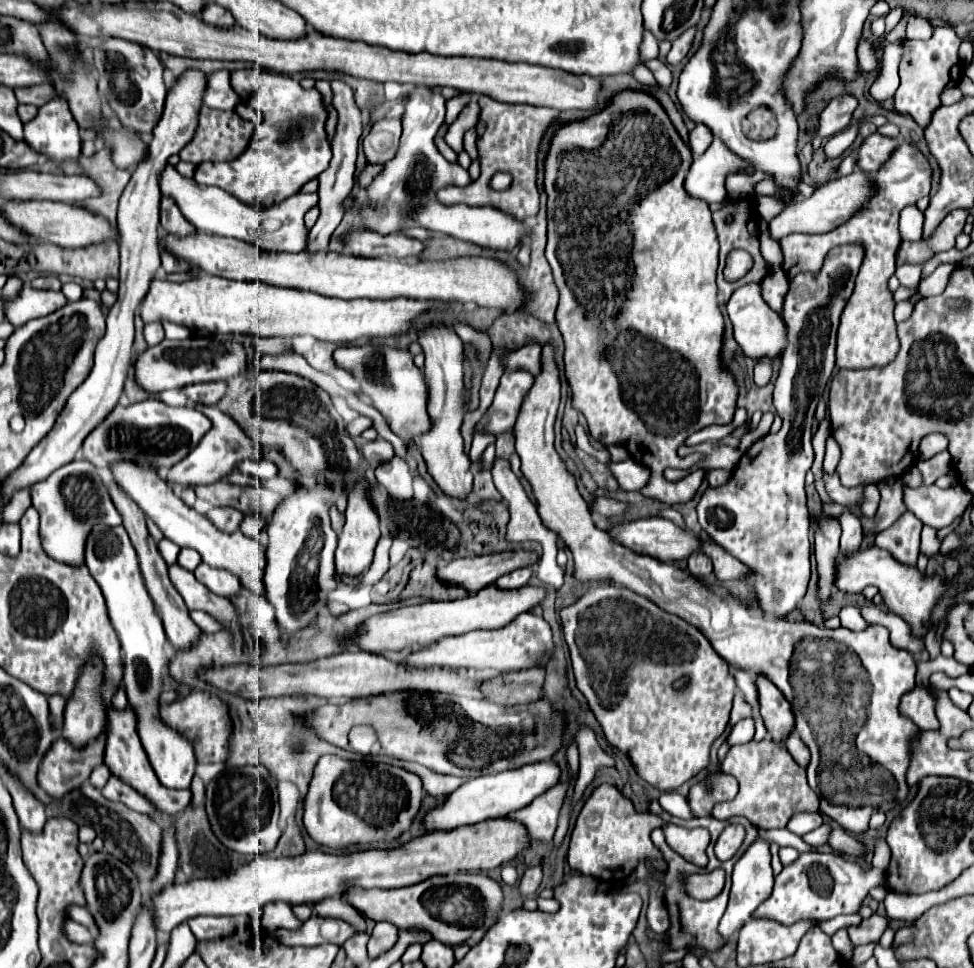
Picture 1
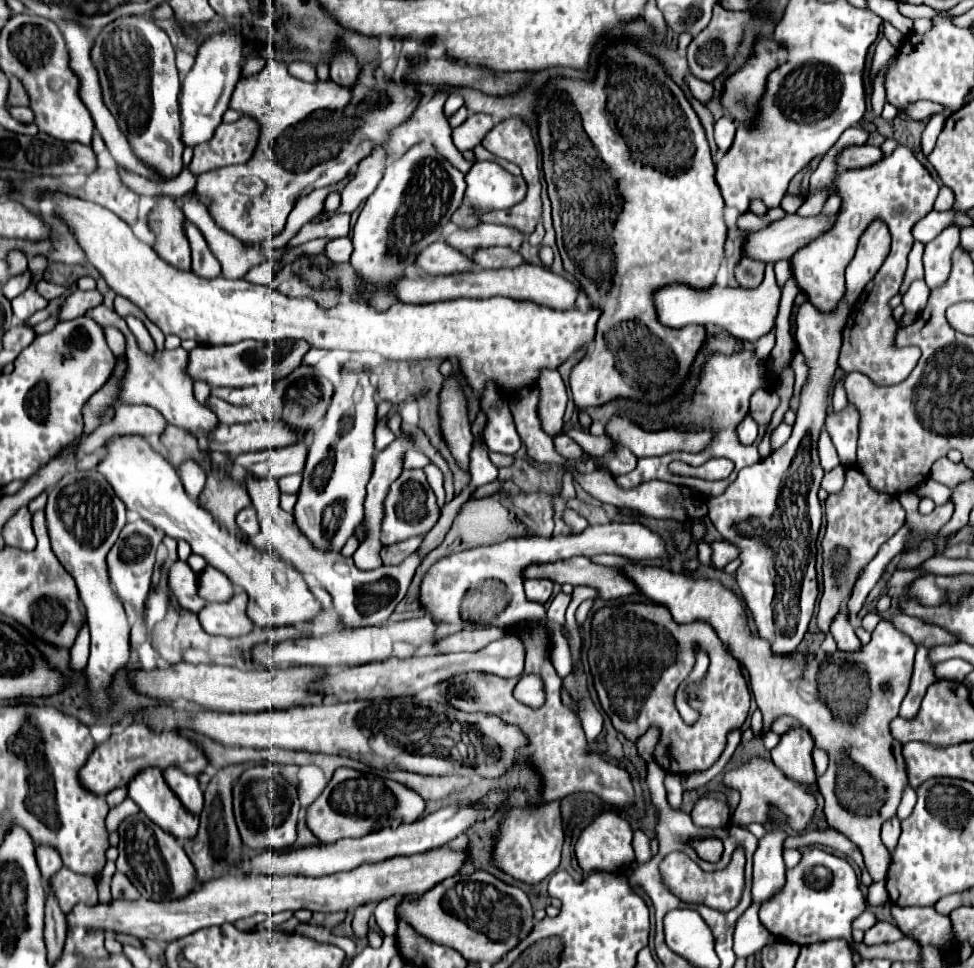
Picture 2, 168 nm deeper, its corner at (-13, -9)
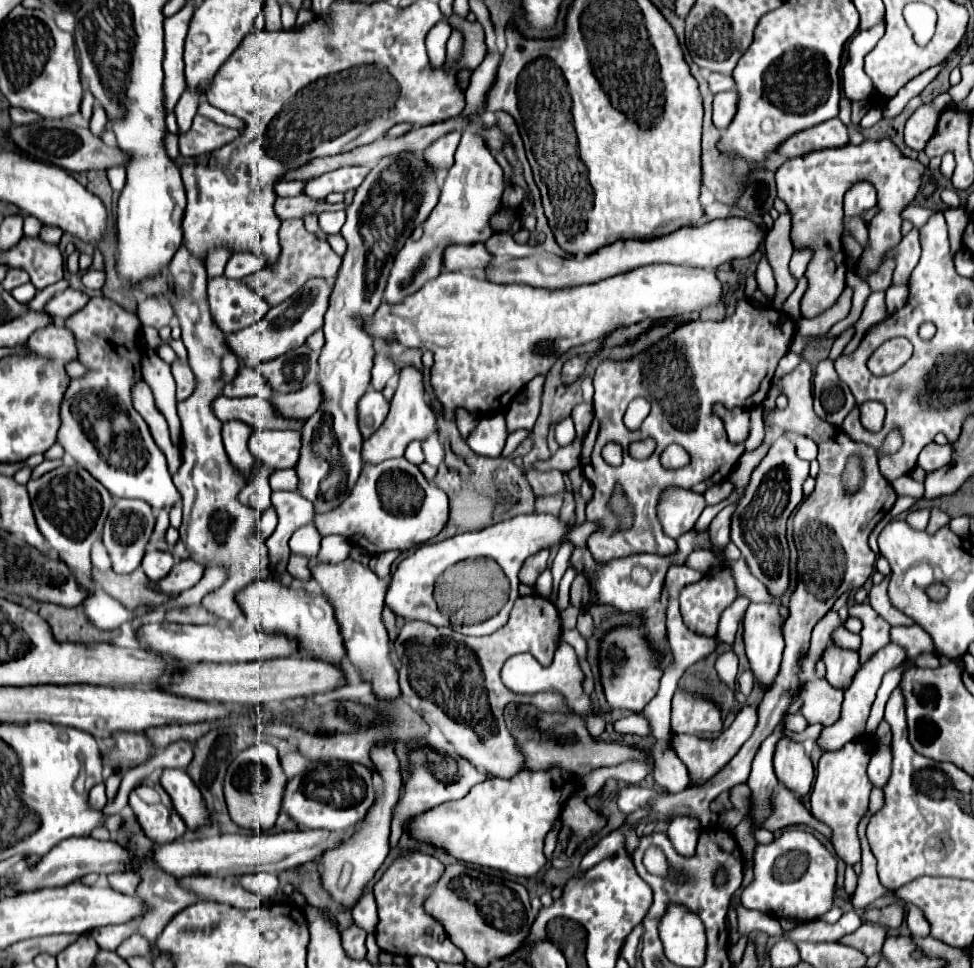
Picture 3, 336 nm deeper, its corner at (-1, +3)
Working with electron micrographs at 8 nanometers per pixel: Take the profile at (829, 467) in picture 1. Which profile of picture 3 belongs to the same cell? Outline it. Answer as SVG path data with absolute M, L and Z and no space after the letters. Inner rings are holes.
M821 360L813 374L813 396L815 396L815 412L823 420L841 426L843 418L855 406L855 398L847 384L843 384L833 368L833 360Z

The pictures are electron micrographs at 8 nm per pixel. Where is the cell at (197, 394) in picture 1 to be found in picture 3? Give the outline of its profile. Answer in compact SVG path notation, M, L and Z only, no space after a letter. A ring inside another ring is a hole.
M241 366L237 378L223 388L223 396L227 396L227 398L263 396L263 398L269 400L273 396L273 392L267 386L267 380L263 380L263 374L259 372L259 368Z

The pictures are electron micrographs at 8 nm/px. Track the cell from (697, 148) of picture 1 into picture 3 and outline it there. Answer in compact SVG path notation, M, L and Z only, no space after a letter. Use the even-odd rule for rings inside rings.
M729 90L729 92L721 92L721 94L715 94L715 100L713 100L713 124L719 128L719 130L725 130L733 116L735 116L735 110L737 110L737 92L735 90Z

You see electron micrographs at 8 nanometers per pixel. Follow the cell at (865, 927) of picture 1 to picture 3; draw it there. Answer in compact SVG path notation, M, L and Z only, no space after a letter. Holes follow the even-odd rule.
M891 904L885 908L873 908L873 910L867 910L861 918L875 922L875 924L883 924L885 928L899 928L903 918L905 918L905 908L901 904Z

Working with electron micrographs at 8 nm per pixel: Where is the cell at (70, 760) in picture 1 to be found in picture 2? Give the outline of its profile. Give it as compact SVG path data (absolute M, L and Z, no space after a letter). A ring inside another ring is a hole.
M133 722L119 734L111 734L109 740L103 744L97 744L83 768L79 770L79 782L85 790L105 796L109 790L117 786L127 786L129 780L147 766L157 766L165 770L167 766L177 764L183 768L183 772L191 776L199 776L209 768L209 758L203 754L203 748L189 738L185 738L179 730L161 730L157 732L149 724L143 722Z

